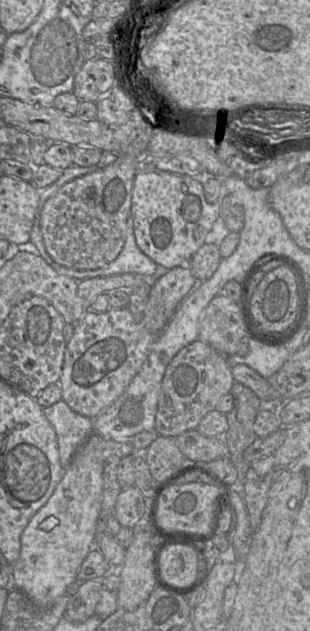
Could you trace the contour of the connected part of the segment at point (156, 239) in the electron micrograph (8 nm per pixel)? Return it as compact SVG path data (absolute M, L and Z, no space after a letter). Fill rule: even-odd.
M151 171L151 172L136 172L131 200L131 214L134 222L134 235L135 240L140 250L152 259L157 265L163 266L170 270L175 267L187 267L190 258L194 253L204 244L204 239L208 232L211 230L214 222L219 217L220 201L210 203L205 199L203 184L195 180L189 175L181 175L168 171Z

